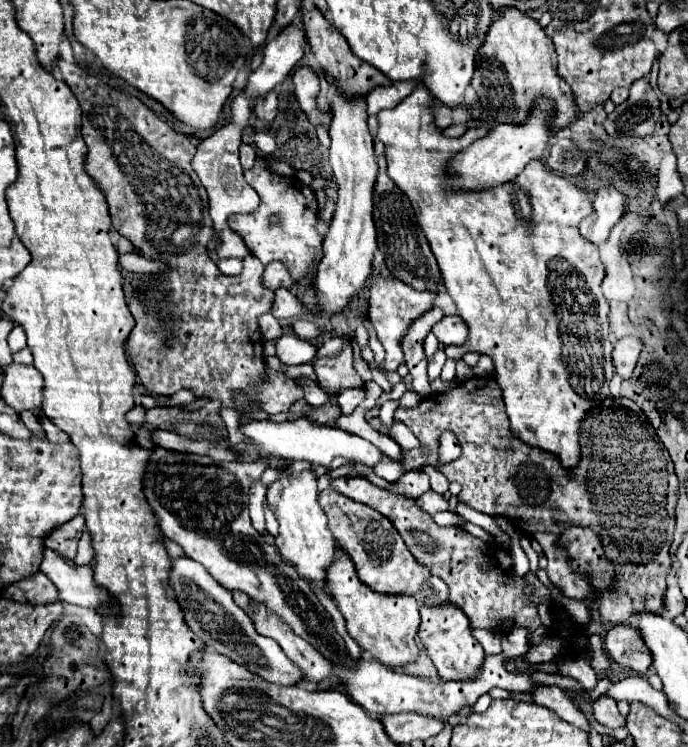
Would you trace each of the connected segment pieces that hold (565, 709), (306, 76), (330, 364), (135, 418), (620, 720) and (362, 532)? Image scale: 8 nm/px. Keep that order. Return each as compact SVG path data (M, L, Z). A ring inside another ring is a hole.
M534 685L528 695L532 695L532 699L542 705L552 709L556 715L560 715L564 721L588 731L588 721L584 717L584 713L572 703L572 699L560 689L560 687L552 687L552 685Z
M298 67L294 73L294 95L300 109L308 115L312 125L330 125L330 113L316 109L316 95L320 91L318 73L312 67Z
M350 342L344 345L338 357L318 359L314 363L314 371L320 387L328 395L338 395L346 389L354 389L362 385L360 375L354 371L353 349Z
M134 405L128 413L126 413L126 419L130 425L134 427L140 427L140 425L146 425L146 409L142 405Z
M600 695L594 701L594 717L598 723L602 723L606 727L622 727L626 723L626 719L618 711L616 699L612 699L608 695Z
M324 489L318 501L328 515L330 531L336 543L352 557L358 577L370 589L378 593L410 593L410 595L416 595L420 591L420 585L428 581L432 573L426 565L420 565L416 557L412 557L410 549L404 545L404 539L388 521L388 517L384 517L382 513L374 511L368 505L360 505L358 501L338 495L334 489Z

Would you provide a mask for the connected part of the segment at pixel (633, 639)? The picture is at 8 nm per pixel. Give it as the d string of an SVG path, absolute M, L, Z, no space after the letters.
M614 625L604 635L604 649L616 663L638 673L646 673L652 663L648 647L644 645L638 629L630 625Z

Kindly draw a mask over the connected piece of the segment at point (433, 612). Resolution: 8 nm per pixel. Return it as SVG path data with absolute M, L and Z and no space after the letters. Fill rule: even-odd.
M454 603L450 605L422 605L420 607L420 643L426 647L430 659L434 661L440 677L444 681L456 681L466 677L476 677L478 669L484 663L484 651L482 645L472 637L472 627L468 617L460 607Z

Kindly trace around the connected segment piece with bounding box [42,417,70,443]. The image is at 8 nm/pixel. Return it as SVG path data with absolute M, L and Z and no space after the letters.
M42 417L42 429L46 431L46 435L48 435L48 439L50 439L52 443L70 443L70 437L68 437L62 429L58 429L56 425L48 423L46 417Z

